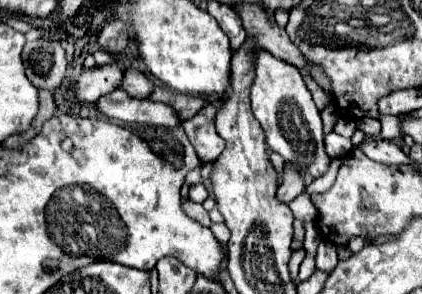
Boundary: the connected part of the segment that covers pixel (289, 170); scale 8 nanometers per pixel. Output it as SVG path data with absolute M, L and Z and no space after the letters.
M285 164L283 168L283 182L278 188L278 200L282 202L292 202L298 194L304 192L302 188L302 176L299 170L291 164Z

